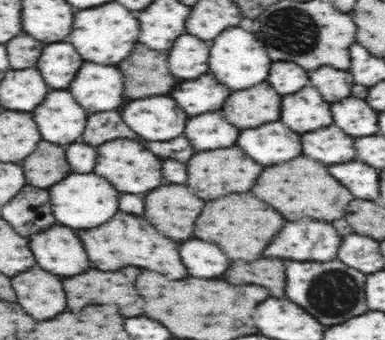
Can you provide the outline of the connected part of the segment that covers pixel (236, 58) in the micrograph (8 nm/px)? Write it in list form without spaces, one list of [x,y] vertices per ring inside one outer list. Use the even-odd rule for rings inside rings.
[[[232,27],[232,29],[224,31],[224,35],[218,35],[212,41],[212,49],[210,49],[209,53],[212,75],[220,83],[224,83],[226,87],[230,87],[234,91],[250,89],[250,87],[254,87],[254,85],[268,79],[272,59],[268,57],[266,47],[250,31],[244,31],[240,27]]]

